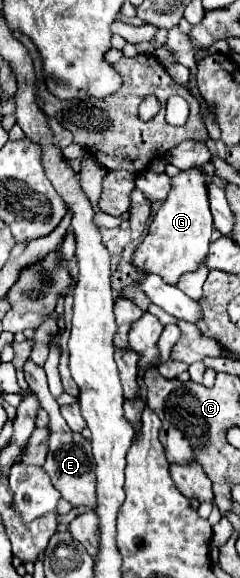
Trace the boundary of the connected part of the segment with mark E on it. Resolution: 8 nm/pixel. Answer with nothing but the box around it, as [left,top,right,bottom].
[24,358,96,508]

